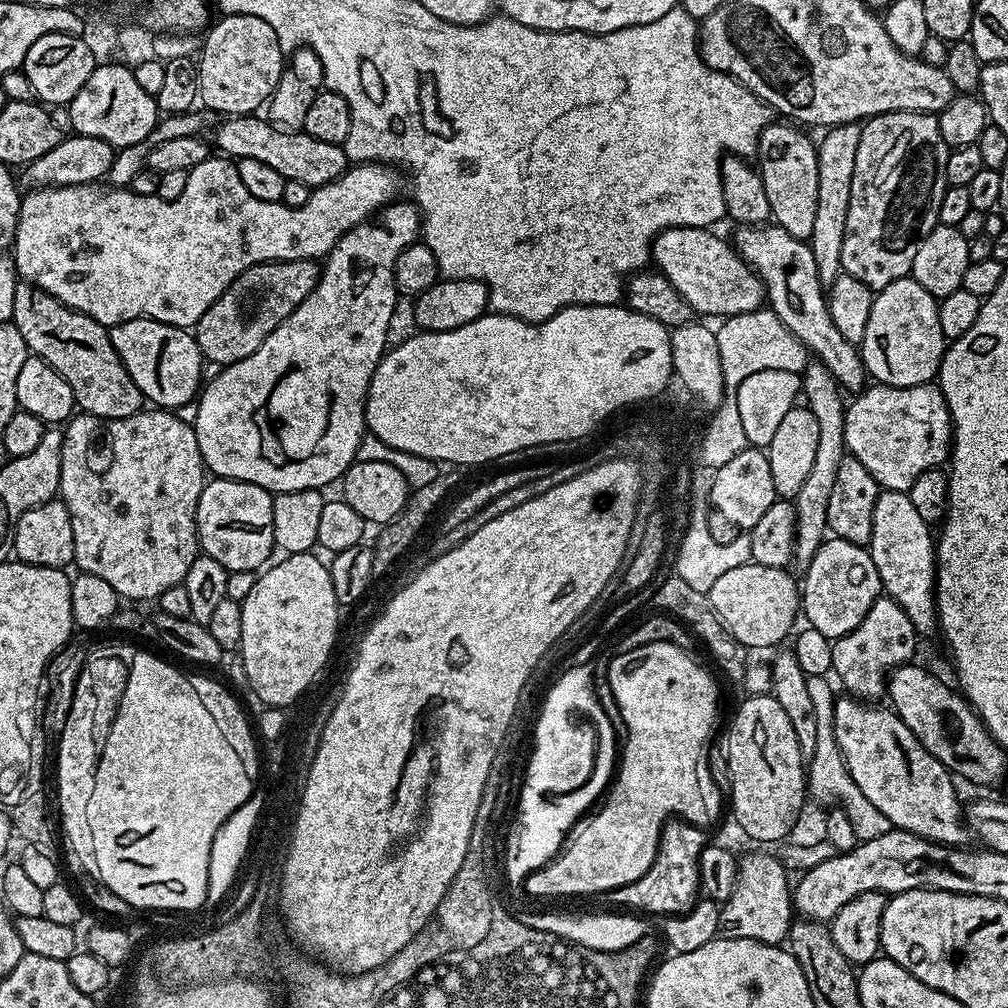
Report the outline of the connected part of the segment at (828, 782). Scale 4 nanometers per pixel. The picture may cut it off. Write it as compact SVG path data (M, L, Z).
M823 676L807 677L808 689L810 690L810 702L814 702L814 714L818 724L818 736L814 742L814 754L806 766L806 792L820 804L827 806L839 806L844 809L846 818L850 818L850 823L854 826L854 834L857 841L873 840L882 834L886 834L892 829L890 818L878 810L878 806L870 803L870 798L858 790L858 782L850 778L846 762L836 745L834 738L834 706L838 699L837 693L832 693L829 682Z

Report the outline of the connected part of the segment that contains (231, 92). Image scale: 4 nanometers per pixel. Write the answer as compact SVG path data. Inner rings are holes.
M224 16L214 24L207 29L204 49L198 55L199 103L213 113L224 112L220 114L229 117L247 116L263 109L274 86L278 86L278 78L286 71L286 52L280 47L270 22L253 16Z

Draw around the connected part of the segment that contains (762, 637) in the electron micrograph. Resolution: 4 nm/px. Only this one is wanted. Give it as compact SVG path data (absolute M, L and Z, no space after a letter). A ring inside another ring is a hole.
M746 563L734 566L734 570L726 570L722 578L712 582L707 592L708 601L718 614L720 621L726 626L738 642L742 642L749 650L755 648L772 648L780 644L797 627L796 616L802 612L802 592L798 580L790 576L784 568L762 566ZM796 624L796 625L795 625ZM793 627L793 628L792 628ZM792 628L792 629L791 629Z

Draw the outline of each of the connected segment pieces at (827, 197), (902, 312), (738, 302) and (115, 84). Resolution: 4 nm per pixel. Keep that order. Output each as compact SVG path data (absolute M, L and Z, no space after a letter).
M859 123L838 124L823 133L818 140L818 211L814 217L814 230L808 239L818 265L818 278L827 290L844 271L842 266L842 238L846 238L846 214L850 214L850 182L854 178L854 157L858 155Z
M911 278L895 280L873 295L870 322L858 345L868 375L875 383L909 388L937 379L946 341L938 326L938 300Z
M668 228L665 232L659 232L655 240L652 241L652 260L654 261L655 267L670 283L672 283L674 290L678 290L678 294L682 294L682 298L688 303L688 305L690 305L693 313L700 315L701 312L704 316L720 316L719 318L727 318L729 316L746 314L747 312L759 309L766 300L764 284L760 281L760 275L758 275L756 271L753 270L753 268L742 259L742 257L740 257L739 252L736 251L735 247L733 247L729 241L727 244L722 237L715 236L714 233L715 231L707 228Z
M124 62L114 63L97 63L90 78L86 78L86 86L82 86L66 106L66 112L75 135L102 138L102 142L119 150L147 141L148 135L156 129L158 109L156 98L138 86L132 68Z

